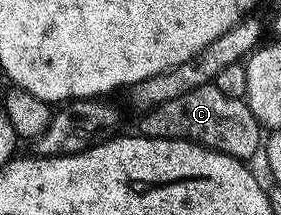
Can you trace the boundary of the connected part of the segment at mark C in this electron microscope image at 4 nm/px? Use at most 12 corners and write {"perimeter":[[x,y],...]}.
{"perimeter":[[214,83],[146,110],[138,132],[247,163],[265,133]]}

